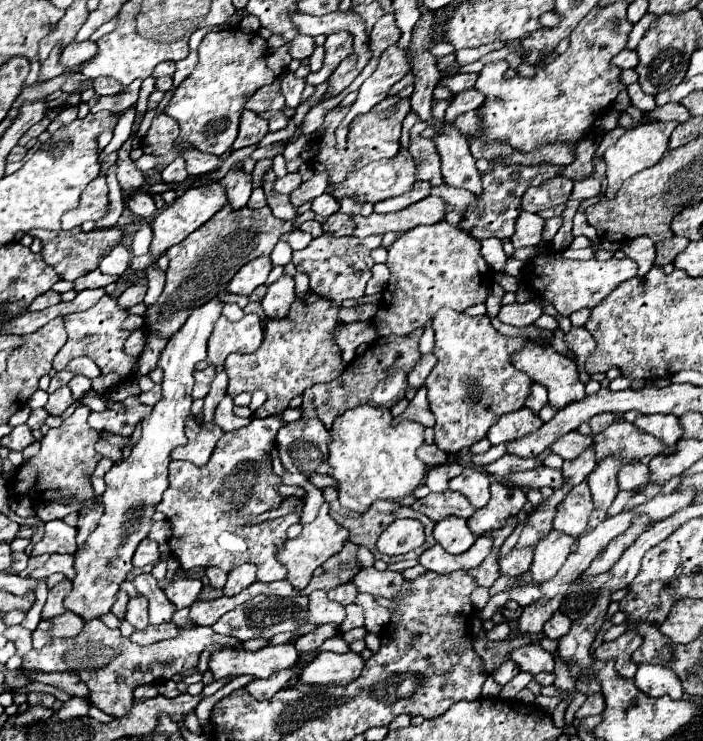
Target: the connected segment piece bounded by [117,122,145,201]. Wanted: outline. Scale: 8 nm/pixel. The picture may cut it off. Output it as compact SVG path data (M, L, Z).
M134 123L132 127L132 134L123 143L123 147L119 149L119 167L117 167L117 179L119 179L119 185L121 185L121 191L123 191L123 197L125 201L139 189L143 189L143 183L145 183L145 175L141 169L133 167L135 163L129 159L129 151L132 150L133 139L139 129L139 123Z

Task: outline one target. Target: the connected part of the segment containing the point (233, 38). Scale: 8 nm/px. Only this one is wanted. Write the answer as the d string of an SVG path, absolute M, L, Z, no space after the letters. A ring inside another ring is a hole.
M239 28L211 31L199 45L199 63L193 73L175 89L165 113L179 121L181 133L177 145L193 145L199 151L221 157L227 153L237 137L239 119L247 99L263 85L273 83L277 77L267 67L267 41L257 33L243 33Z

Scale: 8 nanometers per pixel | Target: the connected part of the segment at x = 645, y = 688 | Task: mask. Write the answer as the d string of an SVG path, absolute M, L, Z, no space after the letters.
M641 663L635 675L635 685L649 697L669 695L673 699L681 699L683 695L681 681L673 673L673 669L667 669L665 665Z

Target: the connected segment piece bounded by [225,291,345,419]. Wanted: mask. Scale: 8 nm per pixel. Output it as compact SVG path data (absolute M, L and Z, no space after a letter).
M309 291L305 297L297 297L291 303L289 315L285 319L269 319L265 329L265 339L255 353L239 355L233 353L225 361L225 371L229 375L229 397L241 393L253 393L263 389L269 397L255 417L269 417L281 413L289 407L289 401L315 383L333 381L343 373L339 345L335 343L335 329L339 325L339 305L331 299L317 297Z

